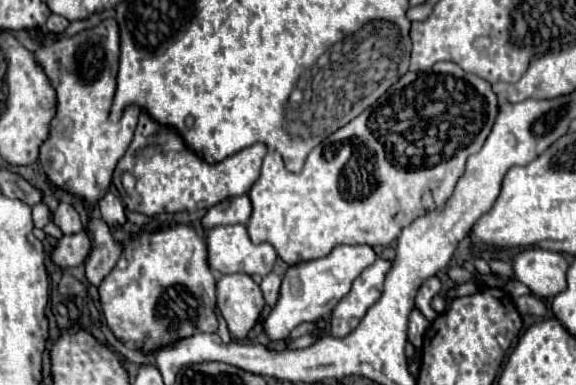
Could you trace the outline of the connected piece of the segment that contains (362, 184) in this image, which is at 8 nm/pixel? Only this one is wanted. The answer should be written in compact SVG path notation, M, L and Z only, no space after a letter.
M445 61L445 63L435 63L433 67L425 69L425 71L419 71L419 73L411 73L407 71L403 77L399 77L399 81L395 85L391 85L387 89L385 95L381 95L369 109L365 109L359 117L355 117L351 123L347 123L345 127L337 129L333 135L329 135L321 145L317 145L307 161L305 161L305 167L301 173L289 173L285 167L283 167L283 161L281 161L281 155L277 151L271 151L265 155L263 159L263 167L261 167L261 175L259 179L255 181L255 185L251 187L249 191L249 197L251 197L251 205L253 205L253 213L251 213L251 219L247 223L247 231L249 231L249 237L253 243L271 243L277 251L277 255L287 263L287 265L297 265L297 263L303 263L303 261L313 261L313 259L321 259L321 257L327 257L335 247L339 245L355 245L355 243L367 243L367 245L389 245L393 239L397 239L397 235L401 233L403 227L407 227L413 219L433 211L435 207L441 207L449 195L453 193L453 187L457 183L457 179L461 177L463 173L463 165L467 161L469 155L477 153L481 149L481 145L485 143L485 137L489 137L491 129L493 129L493 121L497 119L497 105L499 105L499 97L497 93L493 93L491 85L471 73L465 73L461 71L461 67L457 67L455 63L451 61Z

